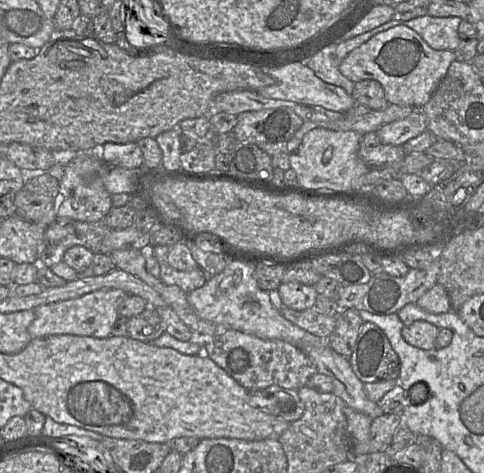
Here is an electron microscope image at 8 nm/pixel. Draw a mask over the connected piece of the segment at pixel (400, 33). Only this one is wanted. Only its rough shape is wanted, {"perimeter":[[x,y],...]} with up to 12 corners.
{"perimeter":[[397,25],[340,72],[378,81],[390,104],[422,108],[455,61]]}

